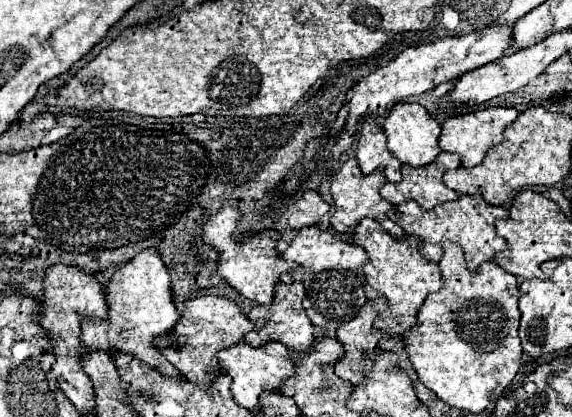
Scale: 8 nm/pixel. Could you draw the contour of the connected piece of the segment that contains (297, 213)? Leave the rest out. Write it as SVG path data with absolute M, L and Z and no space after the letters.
M305 191L305 195L297 203L287 207L279 223L275 223L275 229L281 233L281 239L285 243L291 243L301 227L317 225L319 219L329 213L329 209L329 203L325 203L317 191Z

